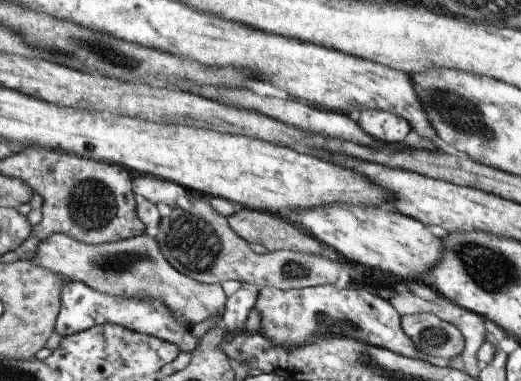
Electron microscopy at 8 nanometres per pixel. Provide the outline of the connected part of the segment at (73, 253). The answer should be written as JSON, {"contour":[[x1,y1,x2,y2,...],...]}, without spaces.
{"contour":[[53,233,39,243,31,262,63,278,85,283,100,293,160,300,187,326,204,325,204,321,216,320,226,309,227,293,222,284,205,284,176,269,161,250,156,235,148,233,105,244,84,243,68,234]]}

